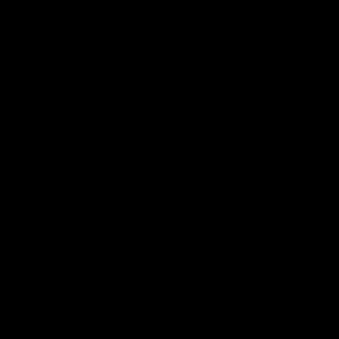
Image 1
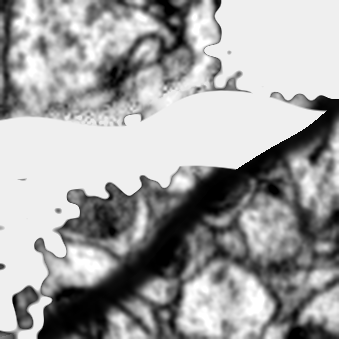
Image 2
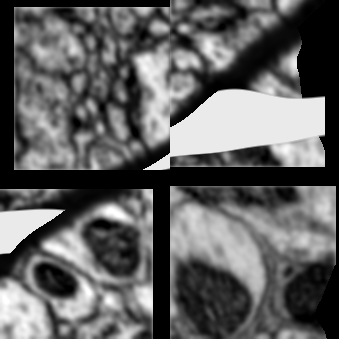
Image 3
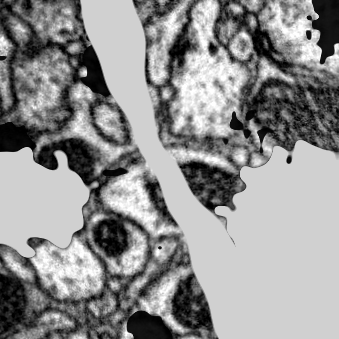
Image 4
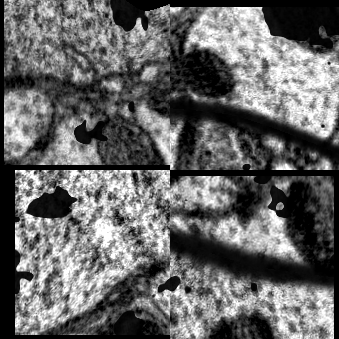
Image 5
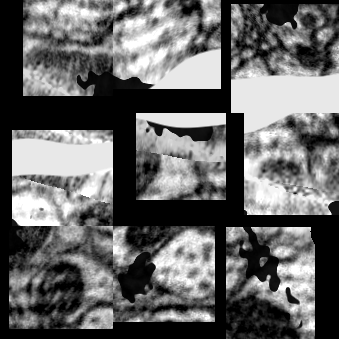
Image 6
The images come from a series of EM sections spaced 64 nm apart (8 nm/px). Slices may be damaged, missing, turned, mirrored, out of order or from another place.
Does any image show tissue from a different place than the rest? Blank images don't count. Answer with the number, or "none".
5

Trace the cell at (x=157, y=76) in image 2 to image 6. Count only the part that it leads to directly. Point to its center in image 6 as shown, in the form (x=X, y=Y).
(x=115, y=5)

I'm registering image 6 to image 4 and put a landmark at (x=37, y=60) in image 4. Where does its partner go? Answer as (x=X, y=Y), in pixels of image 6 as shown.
(x=296, y=58)

